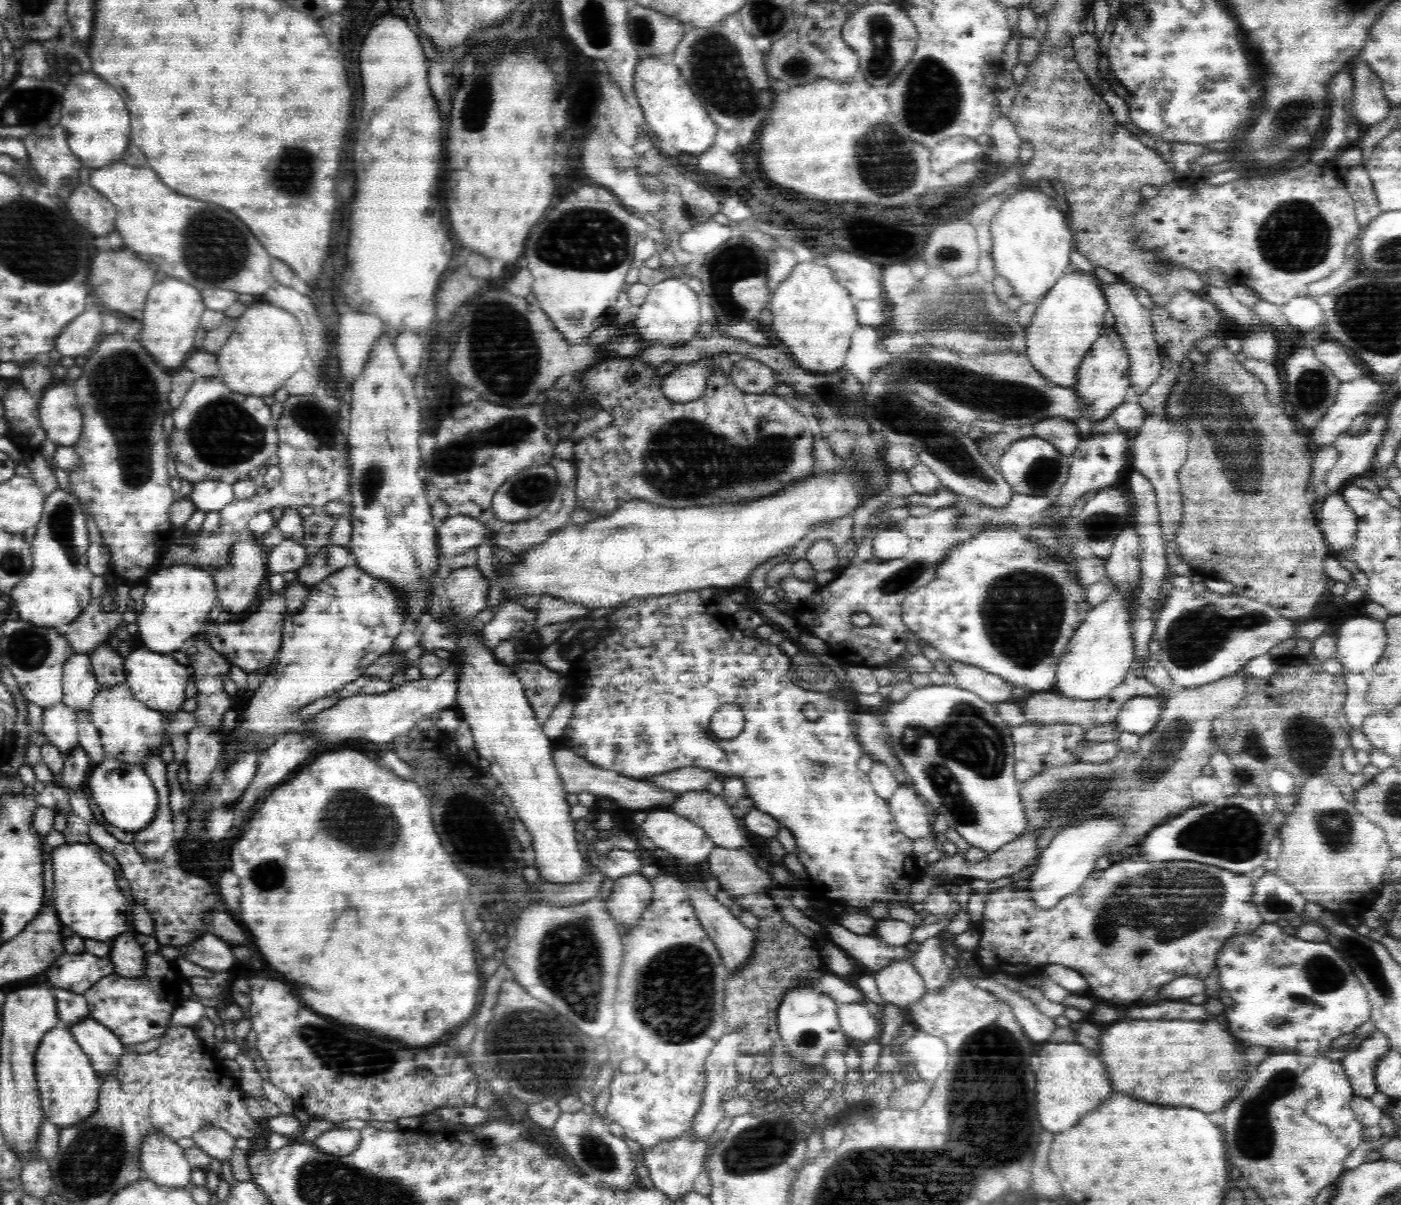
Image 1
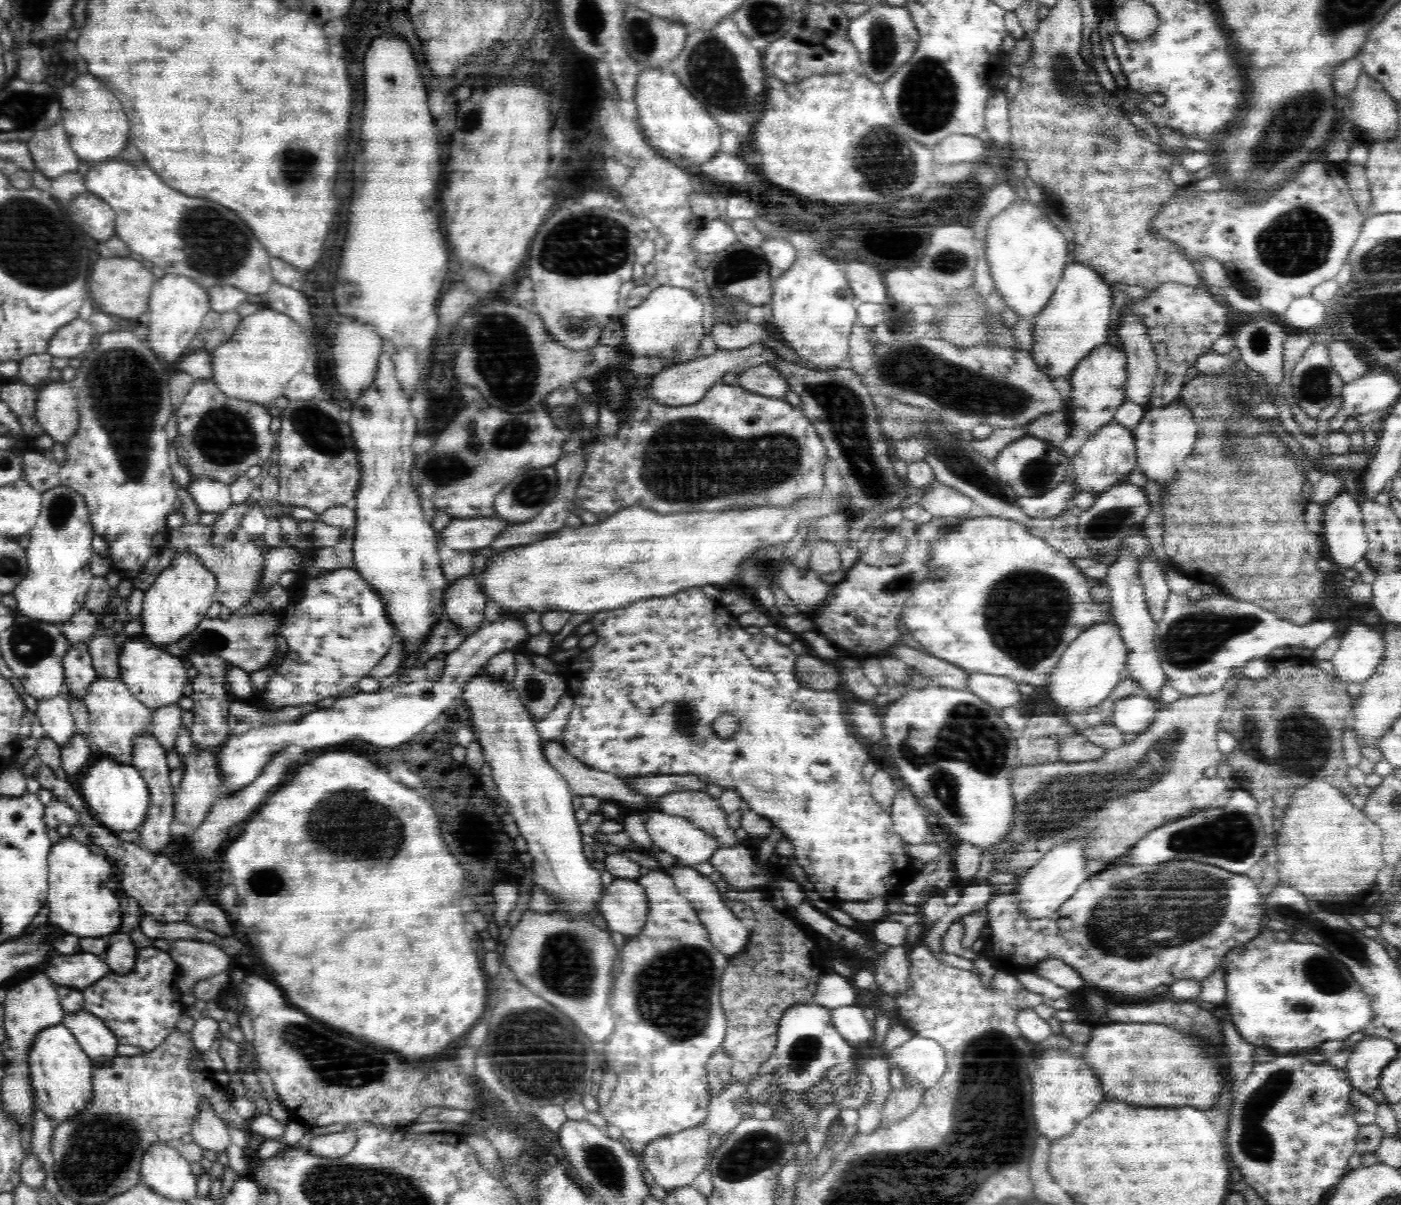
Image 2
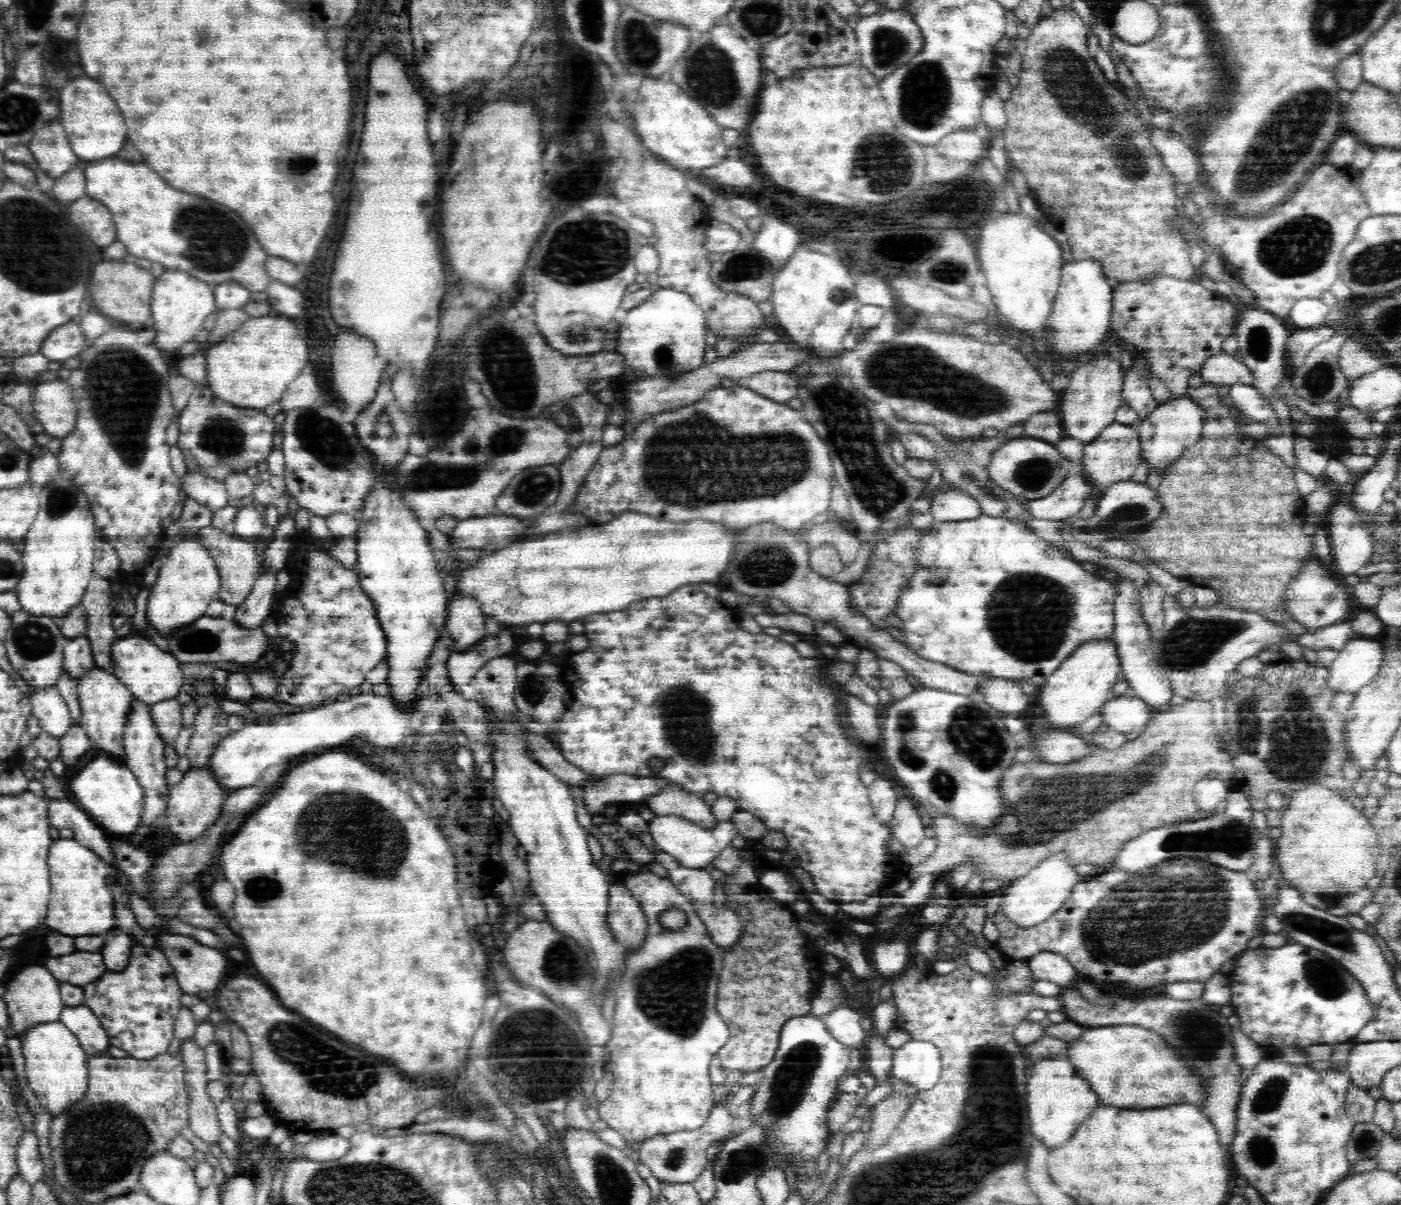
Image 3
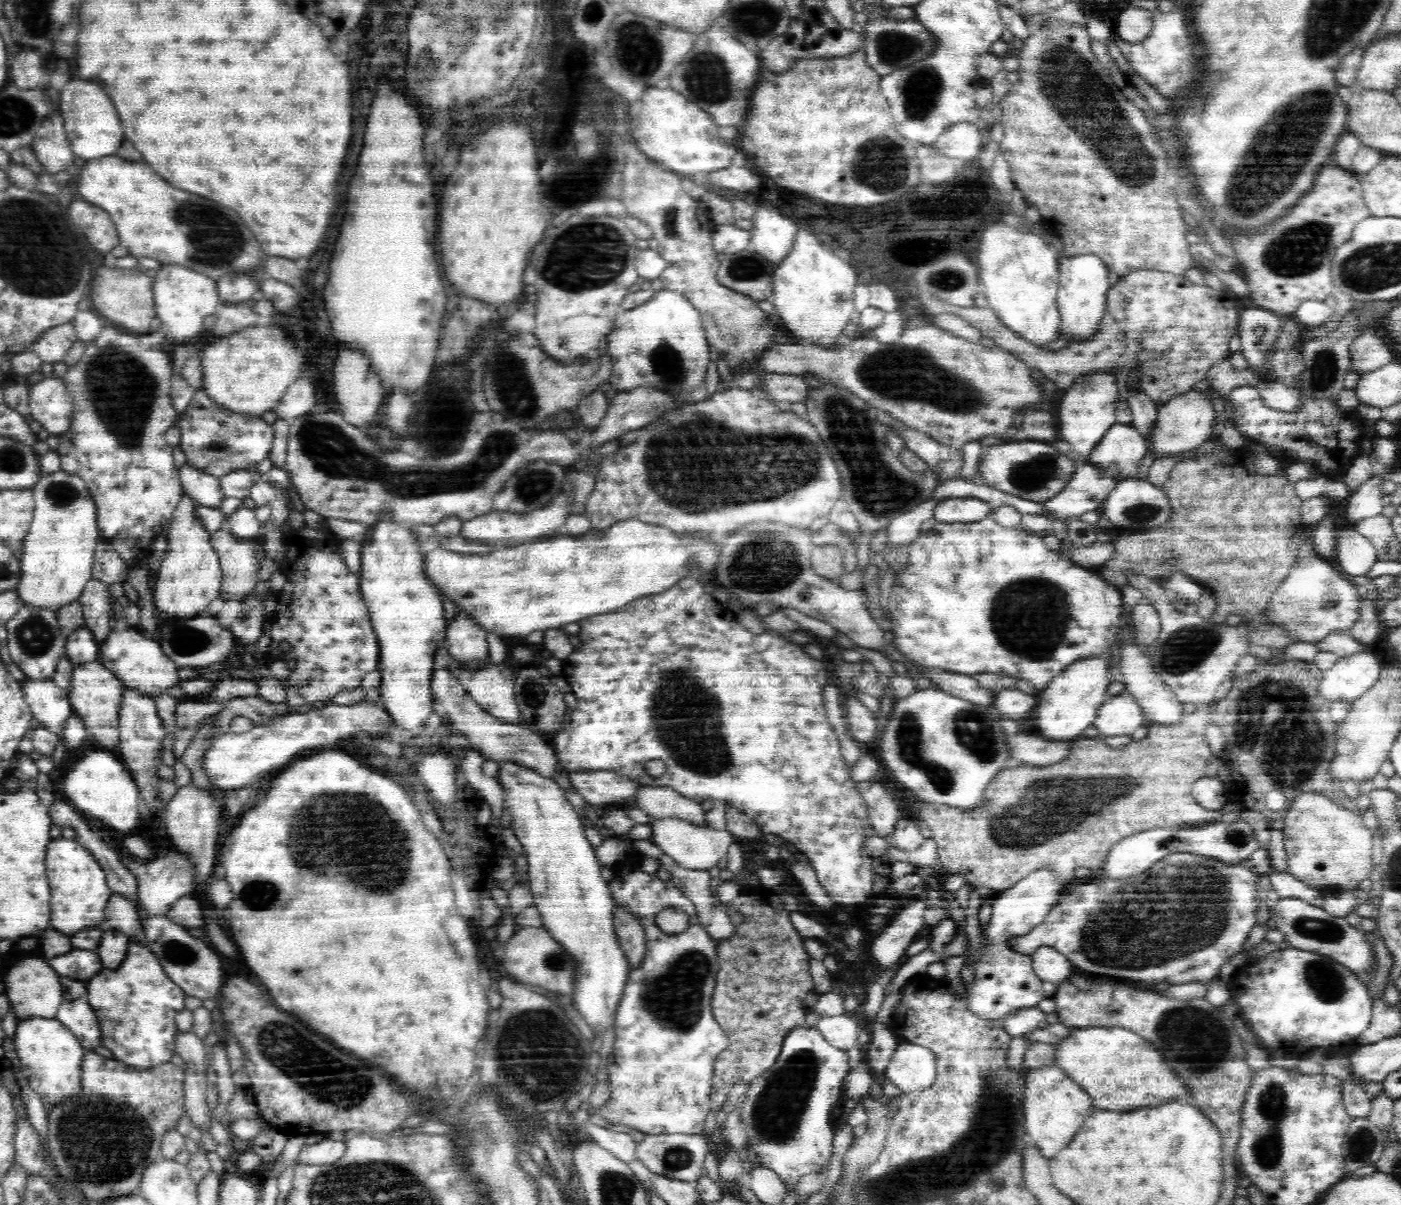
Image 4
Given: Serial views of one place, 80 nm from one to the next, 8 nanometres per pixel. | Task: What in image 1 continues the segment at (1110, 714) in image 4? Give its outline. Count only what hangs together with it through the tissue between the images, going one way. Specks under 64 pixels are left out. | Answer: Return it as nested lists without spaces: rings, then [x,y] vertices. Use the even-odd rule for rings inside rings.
[[[1135,696],[1127,700],[1116,717],[1116,726],[1122,732],[1148,734],[1157,725],[1164,698],[1160,696]]]

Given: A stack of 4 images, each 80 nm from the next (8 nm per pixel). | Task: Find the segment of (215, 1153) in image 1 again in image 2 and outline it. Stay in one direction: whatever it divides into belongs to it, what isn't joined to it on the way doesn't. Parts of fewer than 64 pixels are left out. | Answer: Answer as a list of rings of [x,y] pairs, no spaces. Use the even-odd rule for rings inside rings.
[[[208,1101],[199,1104],[191,1134],[193,1143],[198,1144],[200,1148],[216,1152],[225,1151],[227,1146],[232,1144],[226,1124],[216,1115],[214,1107]]]

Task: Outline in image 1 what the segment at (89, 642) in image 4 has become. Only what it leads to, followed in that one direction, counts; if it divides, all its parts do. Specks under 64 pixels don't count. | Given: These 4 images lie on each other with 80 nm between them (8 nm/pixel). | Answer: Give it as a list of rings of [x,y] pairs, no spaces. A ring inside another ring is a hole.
[[[73,654],[63,667],[63,701],[76,711],[88,711],[98,690],[90,656]]]

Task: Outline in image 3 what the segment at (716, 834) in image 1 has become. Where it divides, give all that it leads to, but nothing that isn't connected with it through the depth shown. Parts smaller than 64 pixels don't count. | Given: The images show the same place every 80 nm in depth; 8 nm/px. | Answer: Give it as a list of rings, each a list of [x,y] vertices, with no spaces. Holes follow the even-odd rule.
[[[677,785],[660,789],[656,794],[645,798],[641,806],[655,816],[676,815],[691,820],[702,828],[716,827],[720,820],[712,815],[712,808],[702,796],[696,796]]]

